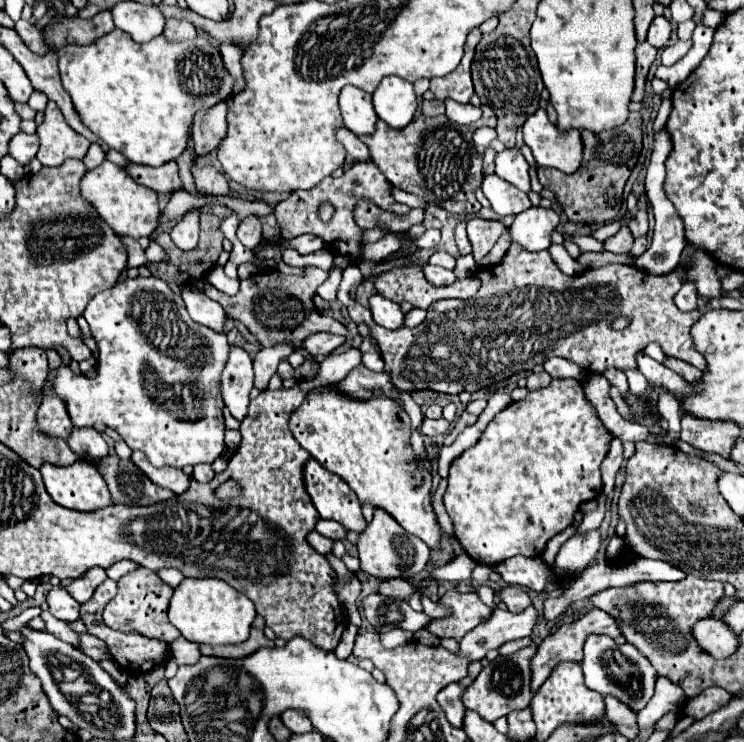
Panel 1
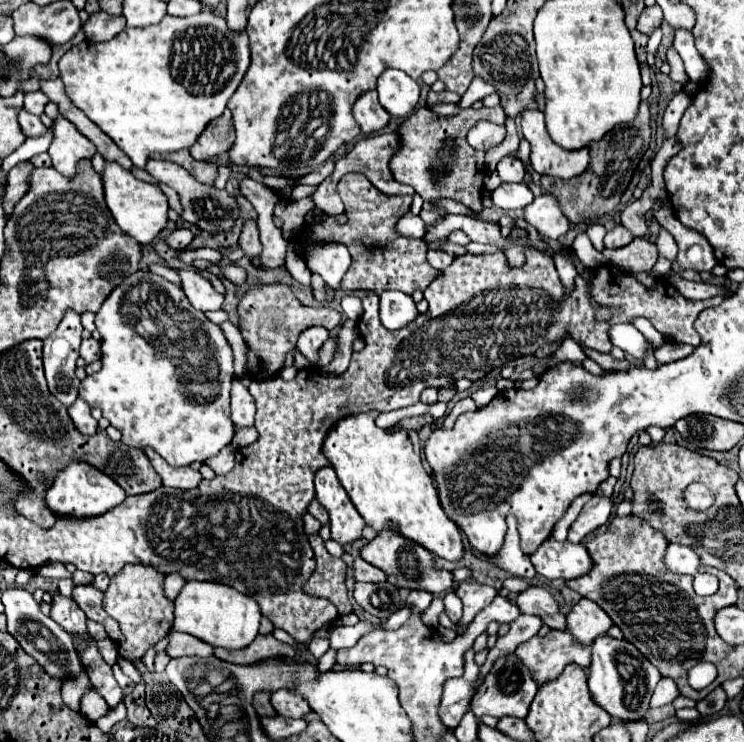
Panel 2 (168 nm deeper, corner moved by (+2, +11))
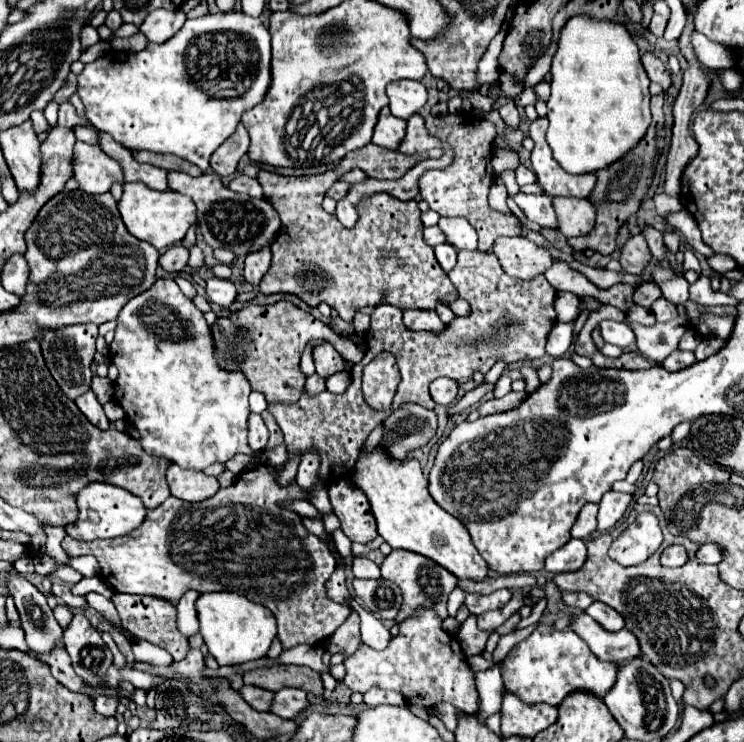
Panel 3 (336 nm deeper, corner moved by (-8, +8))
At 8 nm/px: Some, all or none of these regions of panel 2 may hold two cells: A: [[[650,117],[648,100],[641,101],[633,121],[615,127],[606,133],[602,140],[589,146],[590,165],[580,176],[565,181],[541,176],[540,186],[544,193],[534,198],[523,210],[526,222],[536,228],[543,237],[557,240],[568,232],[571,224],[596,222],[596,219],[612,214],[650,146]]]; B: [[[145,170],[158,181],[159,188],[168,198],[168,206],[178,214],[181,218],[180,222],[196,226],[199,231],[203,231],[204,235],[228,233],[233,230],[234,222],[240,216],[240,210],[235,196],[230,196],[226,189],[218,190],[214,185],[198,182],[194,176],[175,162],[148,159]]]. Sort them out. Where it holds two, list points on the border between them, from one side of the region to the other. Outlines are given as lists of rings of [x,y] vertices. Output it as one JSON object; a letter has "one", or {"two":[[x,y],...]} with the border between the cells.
{"A":{"two":[[544,192],[549,192],[557,200],[561,211],[571,223]]},"B":{"two":[[158,183],[161,181],[175,191],[183,210],[180,215],[181,217]]}}

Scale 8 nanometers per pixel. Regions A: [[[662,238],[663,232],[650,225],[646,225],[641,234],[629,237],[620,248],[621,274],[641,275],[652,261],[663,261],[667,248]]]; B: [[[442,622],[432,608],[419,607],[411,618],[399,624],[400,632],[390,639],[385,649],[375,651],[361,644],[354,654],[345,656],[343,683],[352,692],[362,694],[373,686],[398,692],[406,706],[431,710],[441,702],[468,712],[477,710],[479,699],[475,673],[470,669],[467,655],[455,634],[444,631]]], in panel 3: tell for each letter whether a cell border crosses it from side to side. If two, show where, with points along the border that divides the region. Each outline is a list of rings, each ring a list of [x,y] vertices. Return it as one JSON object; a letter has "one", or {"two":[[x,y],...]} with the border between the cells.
{"A":{"two":[[641,233],[647,247],[653,260]]},"B":"one"}

